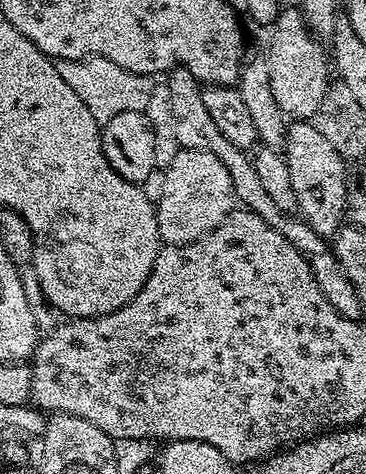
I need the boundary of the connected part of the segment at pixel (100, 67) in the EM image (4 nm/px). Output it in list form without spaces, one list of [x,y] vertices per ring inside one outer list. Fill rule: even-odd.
[[[102,55],[60,60],[57,72],[59,77],[63,77],[63,81],[67,81],[67,85],[71,85],[71,89],[75,89],[79,101],[87,105],[91,117],[95,117],[98,125],[107,124],[112,118],[128,111],[144,112],[153,95],[154,80],[150,76],[132,75],[130,71],[115,65],[115,61]]]

